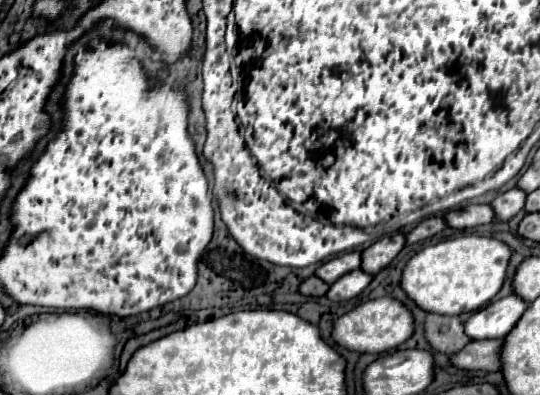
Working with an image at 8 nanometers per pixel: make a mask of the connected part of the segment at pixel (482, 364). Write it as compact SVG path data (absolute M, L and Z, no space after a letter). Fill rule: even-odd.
M472 340L464 350L450 356L450 364L462 370L498 372L502 340Z

